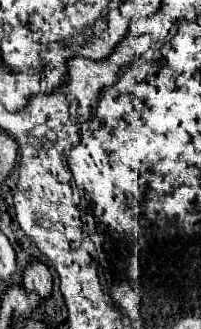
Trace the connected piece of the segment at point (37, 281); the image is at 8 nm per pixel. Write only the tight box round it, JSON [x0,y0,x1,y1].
[22,259,52,297]

